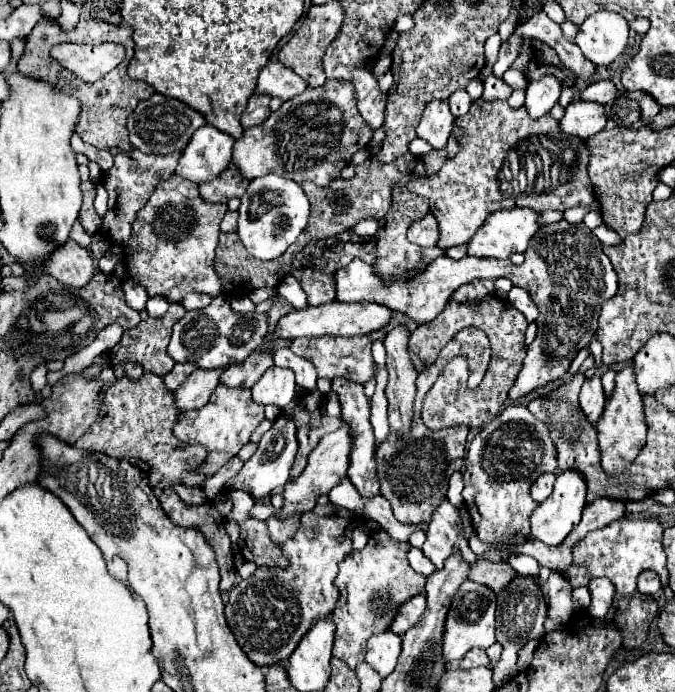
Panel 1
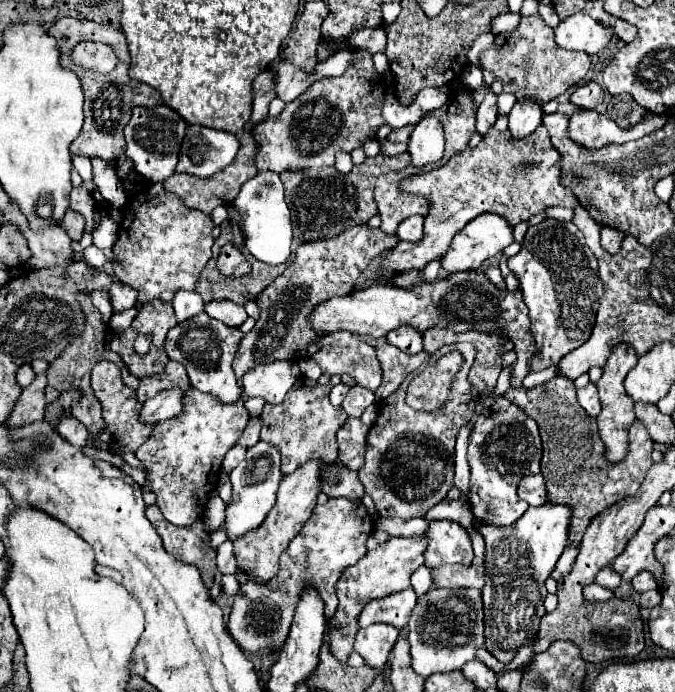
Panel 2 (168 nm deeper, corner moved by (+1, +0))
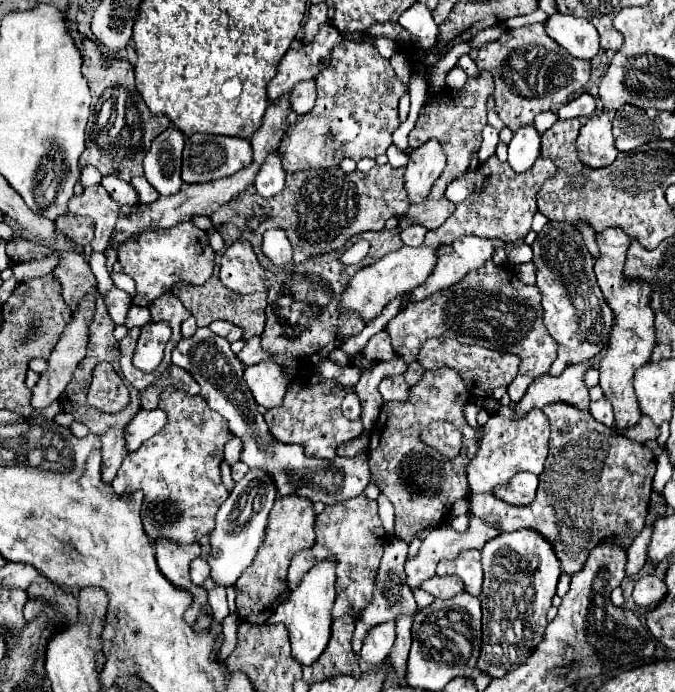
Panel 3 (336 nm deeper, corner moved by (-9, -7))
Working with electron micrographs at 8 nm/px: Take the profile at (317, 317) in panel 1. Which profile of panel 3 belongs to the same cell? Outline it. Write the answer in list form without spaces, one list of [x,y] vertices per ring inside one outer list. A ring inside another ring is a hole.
[[[489,260],[483,268],[479,268],[479,272],[471,272],[459,284],[435,292],[425,300],[409,302],[395,318],[387,322],[385,332],[391,336],[393,350],[407,362],[417,360],[421,346],[433,336],[451,336],[463,344],[515,352],[521,358],[521,366],[509,384],[509,396],[513,402],[519,402],[525,396],[529,384],[549,372],[549,366],[557,356],[557,344],[543,328],[541,314],[539,290],[535,286],[525,286],[519,278],[515,280],[515,272],[511,268],[497,268]]]

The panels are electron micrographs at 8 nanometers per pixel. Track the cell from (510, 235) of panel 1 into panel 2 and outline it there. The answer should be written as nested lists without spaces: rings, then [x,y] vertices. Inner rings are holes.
[[[483,213],[481,217],[469,221],[469,225],[457,233],[457,237],[453,237],[449,251],[439,259],[441,267],[447,273],[459,273],[459,271],[473,271],[479,269],[487,259],[499,255],[509,243],[513,243],[513,227],[499,215],[493,213]]]

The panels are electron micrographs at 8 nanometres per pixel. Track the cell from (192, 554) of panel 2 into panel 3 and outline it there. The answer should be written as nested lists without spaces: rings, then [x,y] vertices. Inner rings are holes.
[[[157,538],[155,540],[155,548],[157,548],[157,560],[159,560],[159,570],[173,582],[179,584],[181,588],[187,588],[193,596],[195,596],[195,608],[197,614],[201,614],[205,608],[205,604],[209,602],[207,598],[207,590],[193,584],[191,576],[189,576],[189,566],[195,558],[201,556],[201,546],[199,544],[191,544],[191,546],[181,546],[175,544],[173,540],[167,538]]]

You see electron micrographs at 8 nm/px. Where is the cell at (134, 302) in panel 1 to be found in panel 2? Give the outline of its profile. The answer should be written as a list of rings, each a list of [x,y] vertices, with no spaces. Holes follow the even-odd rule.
[[[115,281],[111,287],[109,287],[109,299],[111,299],[111,307],[113,311],[125,311],[125,309],[131,309],[137,301],[137,291],[129,285],[123,285],[119,281]]]

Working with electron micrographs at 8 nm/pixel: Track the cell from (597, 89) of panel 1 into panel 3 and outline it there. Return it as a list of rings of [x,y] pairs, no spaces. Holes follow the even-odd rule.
[[[581,94],[579,98],[571,100],[569,104],[561,106],[557,110],[557,116],[559,118],[577,118],[577,116],[591,116],[597,108],[597,100],[591,96],[591,94]]]

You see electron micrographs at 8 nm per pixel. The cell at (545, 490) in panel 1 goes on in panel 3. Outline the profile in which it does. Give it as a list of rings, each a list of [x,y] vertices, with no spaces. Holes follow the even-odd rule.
[[[519,472],[511,478],[511,484],[507,484],[507,488],[499,488],[495,496],[509,504],[525,506],[525,504],[531,504],[531,500],[535,500],[537,486],[539,486],[539,476],[529,472]]]

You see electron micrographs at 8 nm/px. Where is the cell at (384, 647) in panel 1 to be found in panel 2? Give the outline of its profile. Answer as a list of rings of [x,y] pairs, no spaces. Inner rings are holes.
[[[371,625],[357,631],[353,649],[365,659],[369,667],[377,669],[387,663],[395,639],[397,629],[393,629],[393,625]]]

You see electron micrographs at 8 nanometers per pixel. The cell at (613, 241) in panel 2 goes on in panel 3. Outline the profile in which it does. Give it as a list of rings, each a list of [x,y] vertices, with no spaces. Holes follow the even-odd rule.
[[[607,228],[605,232],[597,234],[597,244],[601,250],[601,258],[595,262],[595,274],[597,282],[603,290],[605,300],[609,302],[611,310],[615,312],[615,326],[611,330],[609,350],[607,356],[599,362],[601,372],[601,388],[605,392],[605,398],[611,402],[615,412],[615,428],[627,430],[635,426],[641,418],[641,408],[637,402],[637,396],[633,392],[633,376],[635,370],[649,362],[651,350],[655,346],[655,328],[653,328],[653,310],[649,306],[651,300],[651,288],[645,282],[625,280],[623,278],[623,266],[625,266],[625,254],[631,244],[631,238],[621,228]]]

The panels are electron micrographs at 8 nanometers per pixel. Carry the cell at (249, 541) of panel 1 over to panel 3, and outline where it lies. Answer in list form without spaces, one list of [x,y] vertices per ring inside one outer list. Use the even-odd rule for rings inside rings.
[[[281,496],[275,500],[271,516],[269,516],[269,526],[267,526],[267,536],[251,562],[251,566],[239,576],[235,582],[237,586],[237,610],[245,622],[267,622],[269,616],[273,616],[275,608],[289,596],[287,586],[285,586],[285,576],[287,568],[291,562],[291,556],[301,550],[309,548],[315,542],[315,508],[309,498],[303,496]]]

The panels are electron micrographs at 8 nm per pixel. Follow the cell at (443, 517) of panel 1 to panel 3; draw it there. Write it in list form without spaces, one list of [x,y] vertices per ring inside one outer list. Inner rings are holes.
[[[463,550],[453,560],[443,558],[437,566],[437,574],[439,576],[447,576],[447,574],[459,576],[465,582],[465,592],[469,592],[471,596],[479,596],[481,584],[483,584],[481,552],[479,550]]]

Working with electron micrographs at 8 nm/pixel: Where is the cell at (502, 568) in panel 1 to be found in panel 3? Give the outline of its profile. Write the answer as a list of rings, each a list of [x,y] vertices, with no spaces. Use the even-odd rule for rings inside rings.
[[[433,576],[431,580],[423,582],[421,588],[435,598],[453,598],[459,592],[465,592],[465,586],[459,576]]]

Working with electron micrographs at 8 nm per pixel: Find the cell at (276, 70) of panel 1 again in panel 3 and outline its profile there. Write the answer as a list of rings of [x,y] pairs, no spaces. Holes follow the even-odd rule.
[[[313,78],[303,80],[303,82],[295,84],[291,90],[291,108],[297,114],[307,114],[313,110],[315,96],[317,96],[317,82]]]

